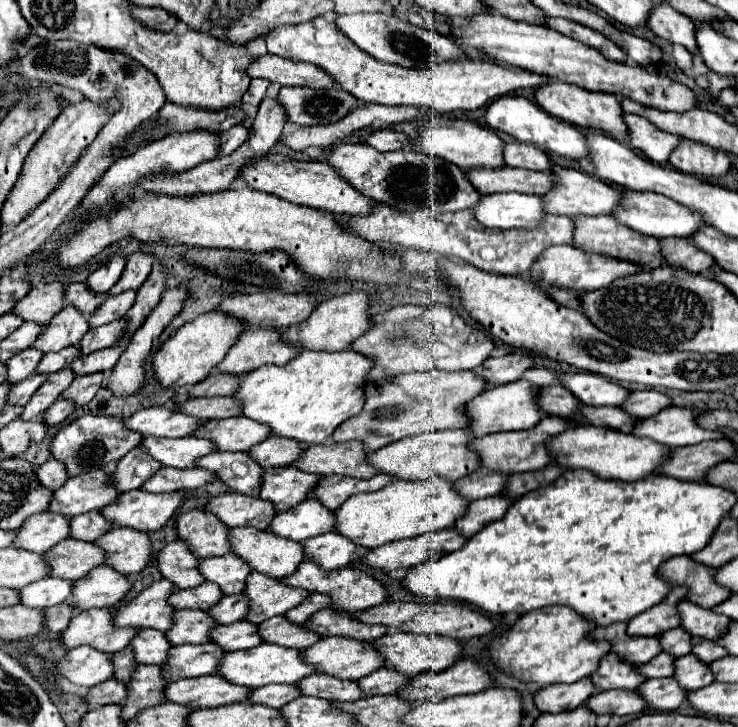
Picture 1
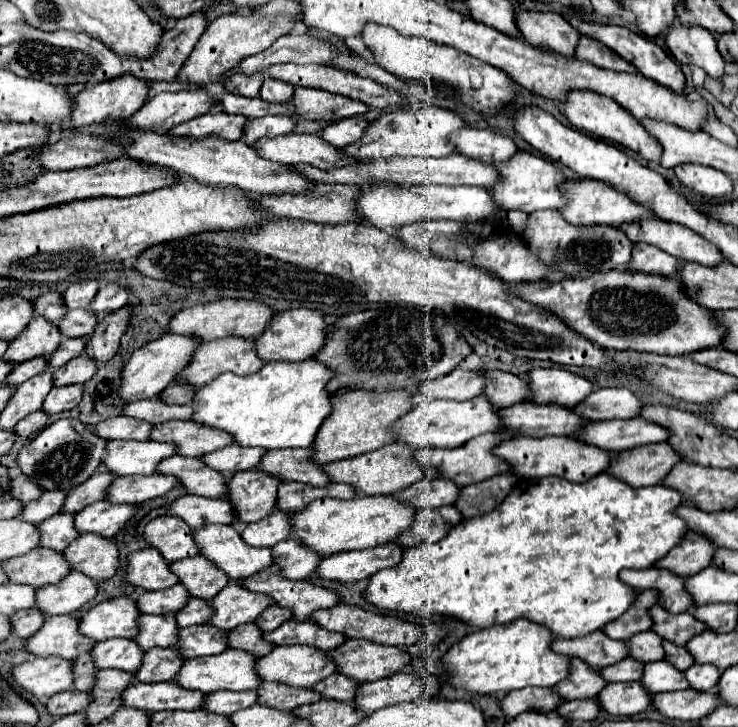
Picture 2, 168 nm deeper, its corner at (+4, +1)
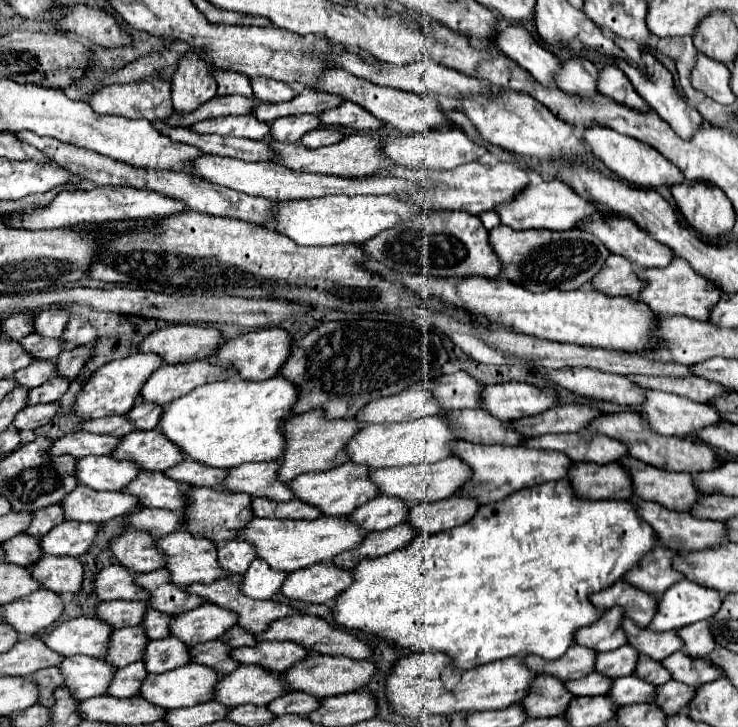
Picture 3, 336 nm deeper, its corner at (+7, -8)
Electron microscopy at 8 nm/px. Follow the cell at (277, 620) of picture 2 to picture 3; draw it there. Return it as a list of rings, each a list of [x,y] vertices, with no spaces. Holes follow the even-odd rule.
[[[233,625],[231,629],[227,629],[227,633],[223,637],[219,637],[227,647],[247,647],[247,645],[257,645],[255,637],[251,633],[245,633],[243,629],[239,629],[237,625]]]

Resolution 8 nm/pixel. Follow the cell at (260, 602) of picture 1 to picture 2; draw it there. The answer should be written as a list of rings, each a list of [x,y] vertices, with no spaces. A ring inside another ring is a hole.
[[[230,580],[224,590],[220,590],[210,604],[216,614],[208,624],[218,626],[220,630],[232,630],[240,624],[254,622],[266,608],[272,606],[272,600],[264,594],[252,594],[244,586],[236,586],[236,580]]]

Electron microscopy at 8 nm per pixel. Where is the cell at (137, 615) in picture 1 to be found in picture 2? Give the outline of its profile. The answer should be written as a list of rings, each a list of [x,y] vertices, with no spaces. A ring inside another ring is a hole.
[[[120,596],[100,602],[92,610],[88,610],[80,620],[80,632],[88,638],[94,638],[96,642],[108,638],[136,638],[136,618],[140,618],[140,612],[136,610],[136,598]]]

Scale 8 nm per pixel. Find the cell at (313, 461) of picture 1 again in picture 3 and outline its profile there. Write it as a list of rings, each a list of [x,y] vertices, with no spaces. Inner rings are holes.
[[[279,461],[243,463],[227,471],[223,489],[229,493],[247,493],[251,497],[267,497],[271,501],[291,501],[291,489],[277,479]]]

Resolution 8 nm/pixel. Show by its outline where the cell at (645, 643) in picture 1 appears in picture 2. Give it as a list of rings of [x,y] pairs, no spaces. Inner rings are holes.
[[[602,630],[580,638],[554,638],[552,650],[586,660],[594,670],[616,664],[628,656],[628,644],[624,640],[612,640]]]

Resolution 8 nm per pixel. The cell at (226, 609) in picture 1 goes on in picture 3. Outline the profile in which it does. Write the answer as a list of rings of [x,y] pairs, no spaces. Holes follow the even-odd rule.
[[[149,609],[145,613],[145,619],[141,621],[141,627],[143,627],[147,639],[165,639],[165,637],[169,637],[169,621],[171,621],[169,615]]]

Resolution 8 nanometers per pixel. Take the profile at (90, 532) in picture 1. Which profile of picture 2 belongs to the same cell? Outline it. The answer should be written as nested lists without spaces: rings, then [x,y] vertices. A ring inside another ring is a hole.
[[[56,514],[44,522],[38,524],[42,532],[40,546],[52,548],[52,550],[66,550],[72,540],[76,540],[80,534],[76,534],[76,526],[72,526],[74,514]]]

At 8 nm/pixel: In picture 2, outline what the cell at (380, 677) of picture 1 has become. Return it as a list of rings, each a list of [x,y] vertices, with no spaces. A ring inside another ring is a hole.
[[[338,672],[314,686],[314,690],[320,692],[324,698],[332,698],[340,702],[354,702],[356,688],[360,688],[360,682],[352,682],[352,678],[344,678],[344,674]]]

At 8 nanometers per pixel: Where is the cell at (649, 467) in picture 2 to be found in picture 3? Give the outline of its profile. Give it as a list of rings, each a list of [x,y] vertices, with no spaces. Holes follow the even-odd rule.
[[[571,463],[567,473],[569,483],[573,483],[581,499],[631,499],[633,485],[629,473],[617,465],[597,465],[597,463]]]

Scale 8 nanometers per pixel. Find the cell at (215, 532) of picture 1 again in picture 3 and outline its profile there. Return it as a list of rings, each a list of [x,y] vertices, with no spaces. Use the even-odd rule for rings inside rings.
[[[125,531],[111,539],[109,549],[115,561],[131,573],[149,573],[165,565],[165,557],[157,551],[155,539],[145,531]]]

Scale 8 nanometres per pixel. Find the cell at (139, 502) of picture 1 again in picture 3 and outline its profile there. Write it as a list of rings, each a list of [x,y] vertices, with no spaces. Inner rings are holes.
[[[63,521],[57,527],[53,527],[45,537],[41,537],[39,547],[45,555],[71,555],[79,557],[89,549],[97,535],[97,525],[95,523],[69,523]]]

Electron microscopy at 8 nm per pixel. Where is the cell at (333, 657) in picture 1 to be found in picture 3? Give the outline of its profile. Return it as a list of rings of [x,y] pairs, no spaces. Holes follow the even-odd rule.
[[[239,665],[237,671],[221,677],[213,691],[213,701],[225,707],[237,705],[267,705],[279,695],[289,693],[283,687],[283,679],[269,671],[261,671],[261,667]]]

